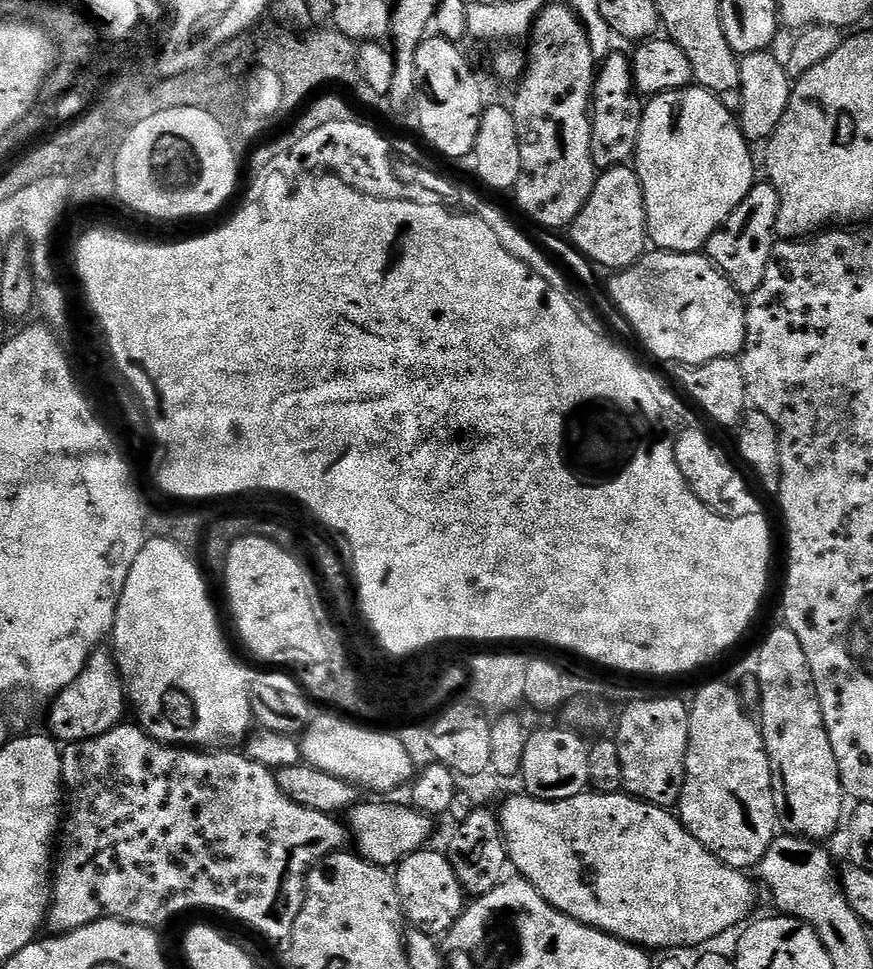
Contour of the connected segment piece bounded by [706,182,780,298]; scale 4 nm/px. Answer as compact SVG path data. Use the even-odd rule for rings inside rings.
M757 182L742 198L742 202L730 214L730 218L708 239L706 255L736 287L741 296L747 298L762 286L762 278L766 278L766 266L770 262L772 245L777 243L776 219L780 209L778 190L774 190L771 182Z

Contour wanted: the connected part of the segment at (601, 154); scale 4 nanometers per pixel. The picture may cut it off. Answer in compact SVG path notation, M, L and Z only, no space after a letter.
M613 50L606 59L599 61L592 87L592 157L596 169L617 168L619 164L628 164L635 157L644 106L645 101L636 90L631 59L623 56L620 50Z

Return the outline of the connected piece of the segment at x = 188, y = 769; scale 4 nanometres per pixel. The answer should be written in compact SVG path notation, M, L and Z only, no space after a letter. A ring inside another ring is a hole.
M121 722L114 730L98 738L67 745L62 752L62 788L66 793L66 815L58 836L58 851L54 856L52 902L48 906L47 931L52 934L73 932L99 920L125 920L128 924L142 924L145 928L155 929L156 924L166 923L171 916L176 916L179 912L188 912L191 908L213 908L216 912L225 912L226 915L249 924L266 939L287 945L292 938L294 922L302 910L308 873L317 867L321 860L345 847L346 832L336 816L327 816L318 810L306 810L306 806L298 806L298 802L286 798L286 794L282 794L282 788L278 786L273 769L254 762L243 751L236 751L240 750L197 750L187 746L164 744L132 722Z

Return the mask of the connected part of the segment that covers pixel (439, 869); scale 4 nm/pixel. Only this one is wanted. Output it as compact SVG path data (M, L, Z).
M421 850L404 857L395 865L394 875L398 886L398 898L405 921L411 927L437 938L443 937L454 926L466 907L466 893L454 874L454 866L443 851Z

